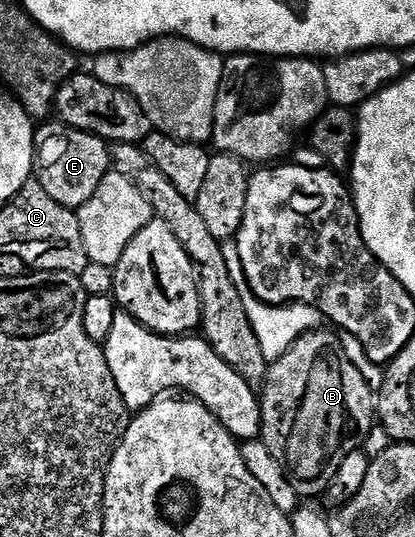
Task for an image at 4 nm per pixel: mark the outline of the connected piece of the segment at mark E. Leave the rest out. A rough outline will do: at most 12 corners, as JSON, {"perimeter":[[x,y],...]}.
{"perimeter":[[45,122],[34,179],[79,209],[111,167],[97,135]]}

